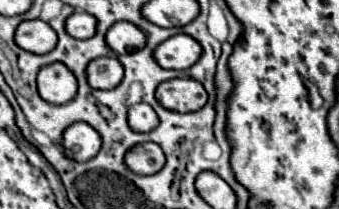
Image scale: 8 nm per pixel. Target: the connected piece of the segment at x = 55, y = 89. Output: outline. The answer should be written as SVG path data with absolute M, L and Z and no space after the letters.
M54 62L38 72L38 92L50 104L66 104L76 96L78 80L62 62Z

